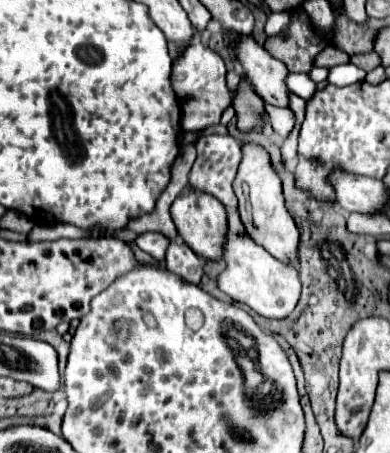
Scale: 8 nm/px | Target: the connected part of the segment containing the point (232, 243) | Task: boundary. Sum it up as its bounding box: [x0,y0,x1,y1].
[218,235,300,319]

